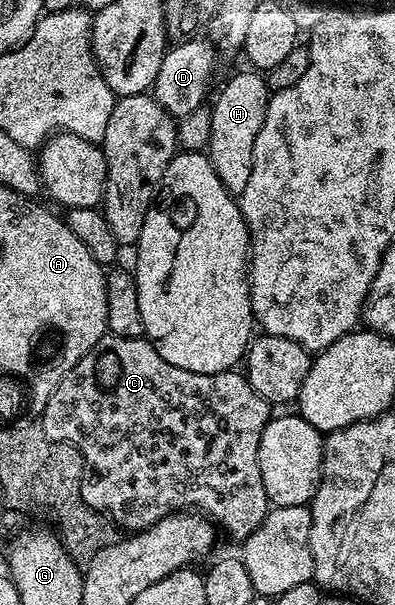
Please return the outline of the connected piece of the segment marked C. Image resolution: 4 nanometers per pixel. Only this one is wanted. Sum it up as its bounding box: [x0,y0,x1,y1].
[39,333,271,544]

